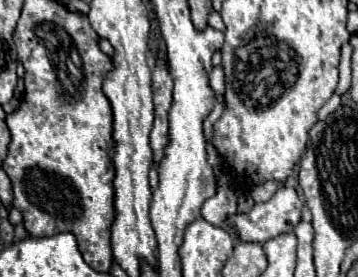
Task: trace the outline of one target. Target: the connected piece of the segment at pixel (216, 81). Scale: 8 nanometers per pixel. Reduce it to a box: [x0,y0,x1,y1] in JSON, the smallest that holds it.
[210,67,224,99]

